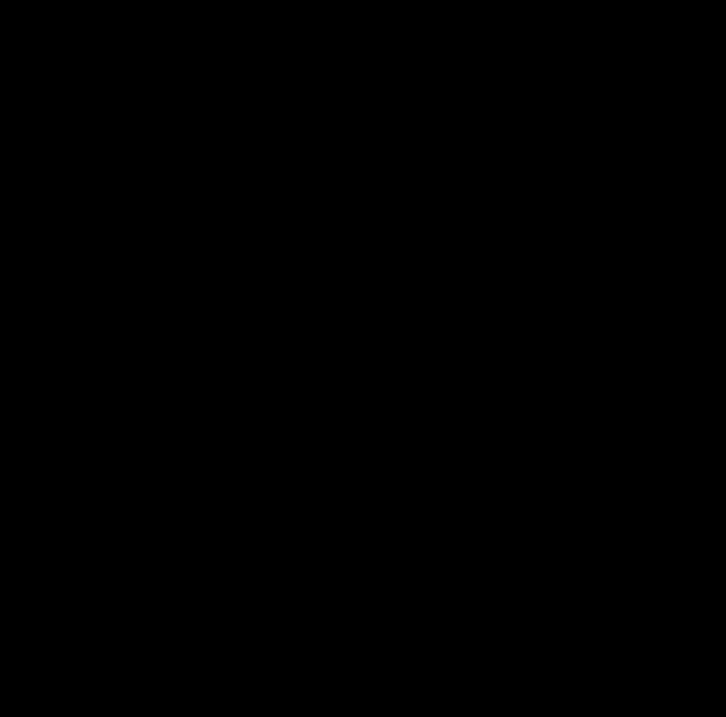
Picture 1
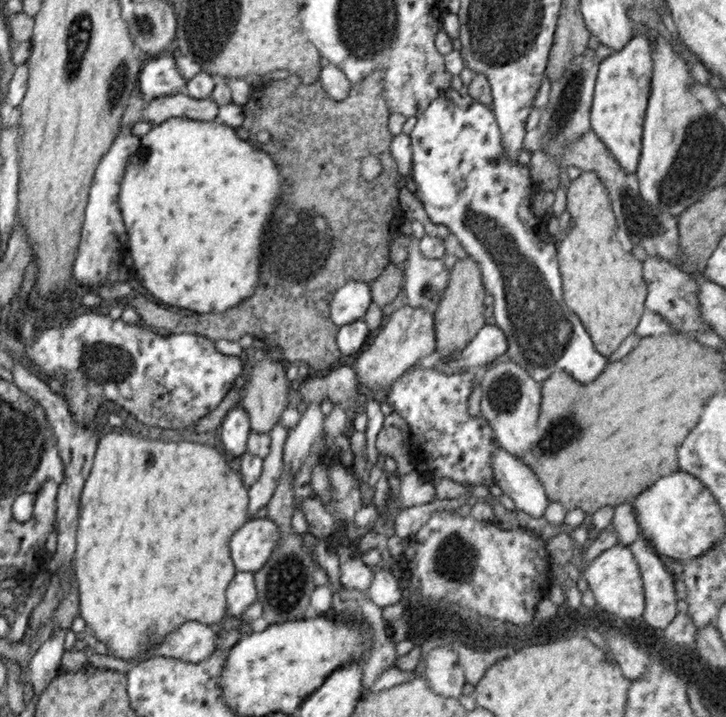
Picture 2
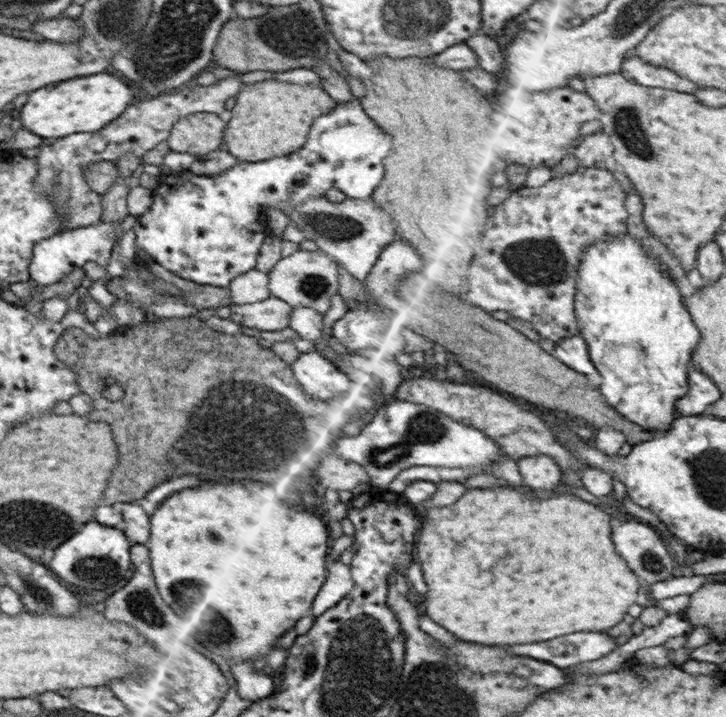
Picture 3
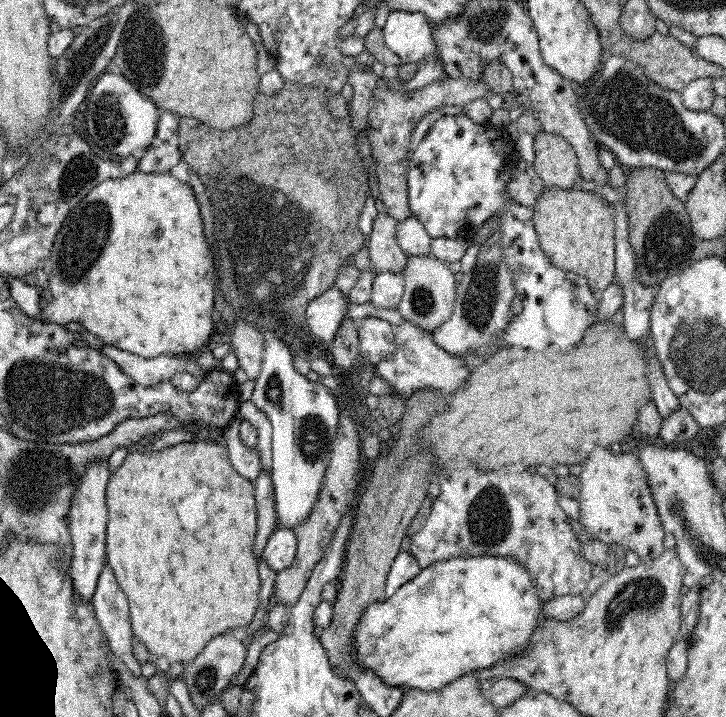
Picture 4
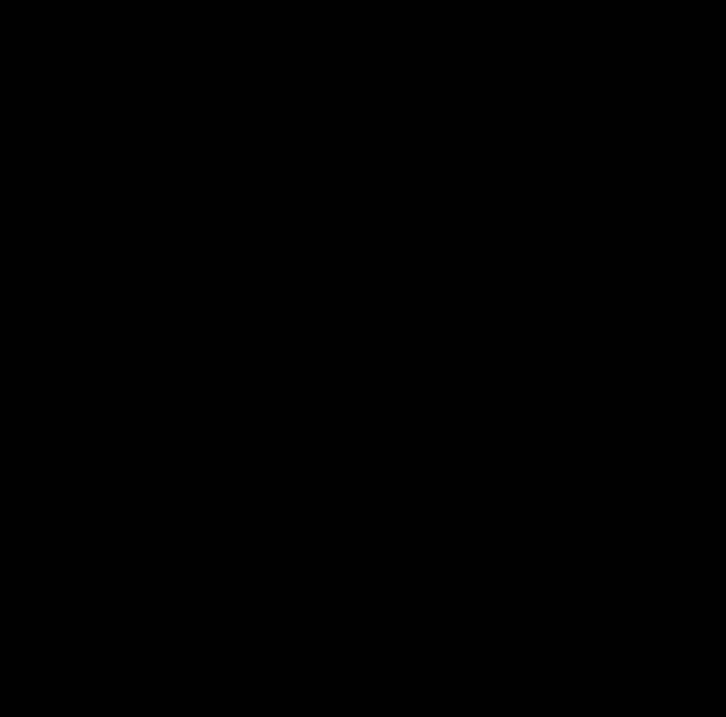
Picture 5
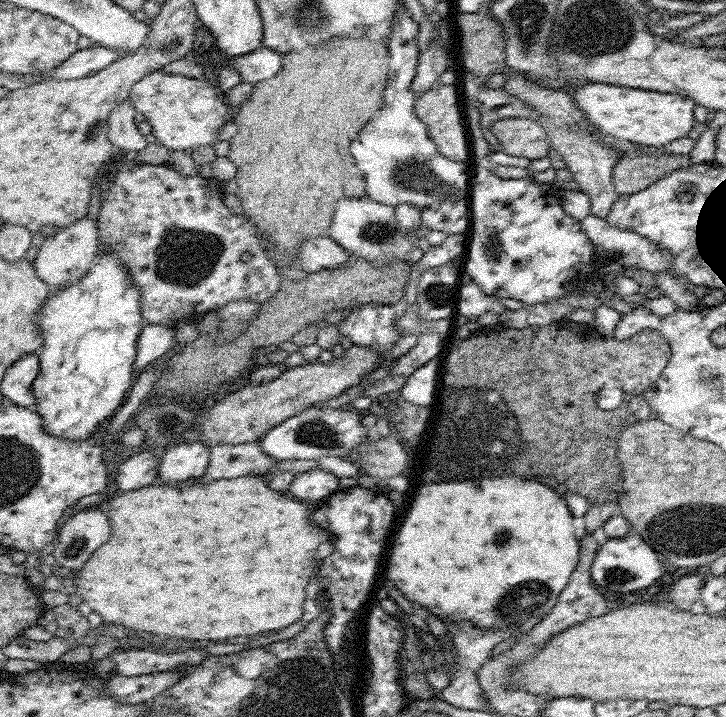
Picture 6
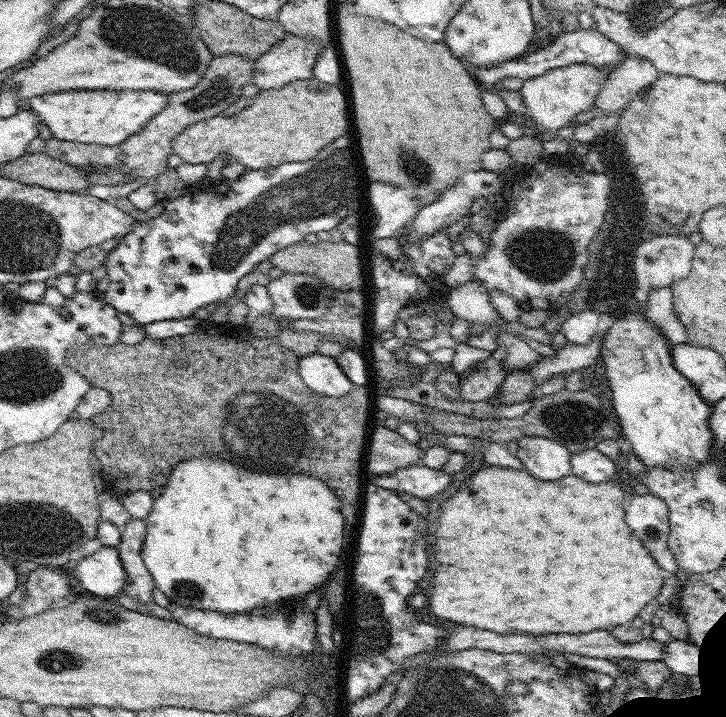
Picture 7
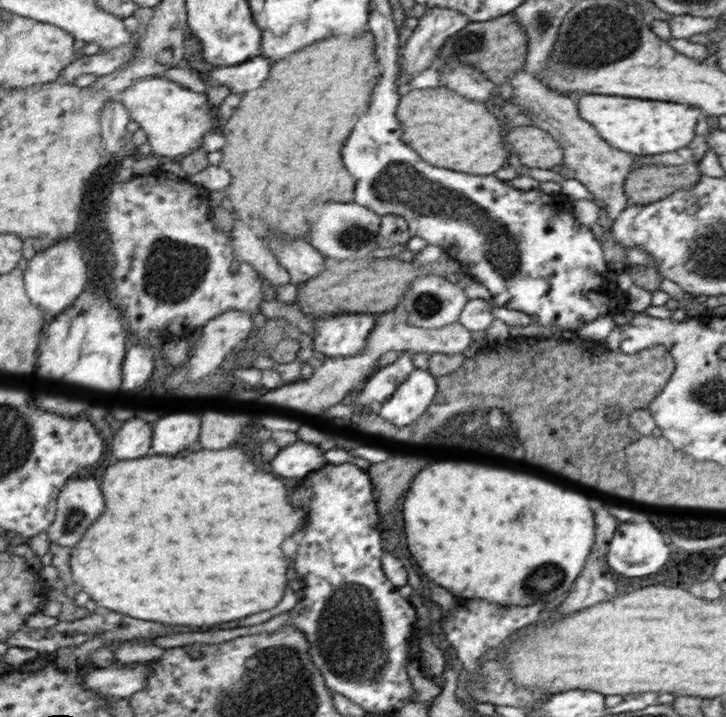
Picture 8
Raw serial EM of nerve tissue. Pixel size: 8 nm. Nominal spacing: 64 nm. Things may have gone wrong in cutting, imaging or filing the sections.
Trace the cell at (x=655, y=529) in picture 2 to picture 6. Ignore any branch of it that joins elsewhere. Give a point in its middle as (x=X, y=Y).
(x=226, y=2)

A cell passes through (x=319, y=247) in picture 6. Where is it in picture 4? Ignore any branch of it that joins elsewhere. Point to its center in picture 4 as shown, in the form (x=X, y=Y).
(x=416, y=362)

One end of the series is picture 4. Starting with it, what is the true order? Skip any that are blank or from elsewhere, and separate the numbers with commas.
4, 3, 6, 8, 7, 2

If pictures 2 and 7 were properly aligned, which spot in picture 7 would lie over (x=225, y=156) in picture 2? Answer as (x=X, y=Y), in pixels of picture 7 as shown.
(x=179, y=507)

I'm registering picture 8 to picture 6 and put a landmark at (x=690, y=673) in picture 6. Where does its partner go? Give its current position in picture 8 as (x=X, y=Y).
(x=701, y=662)

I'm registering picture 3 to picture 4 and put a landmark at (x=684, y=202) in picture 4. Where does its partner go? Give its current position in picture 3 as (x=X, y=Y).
(x=257, y=11)

